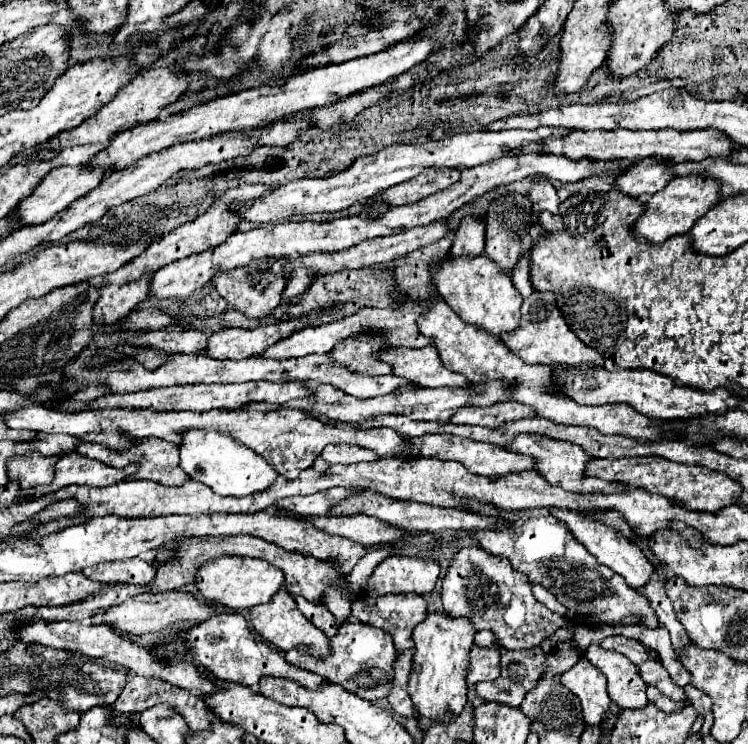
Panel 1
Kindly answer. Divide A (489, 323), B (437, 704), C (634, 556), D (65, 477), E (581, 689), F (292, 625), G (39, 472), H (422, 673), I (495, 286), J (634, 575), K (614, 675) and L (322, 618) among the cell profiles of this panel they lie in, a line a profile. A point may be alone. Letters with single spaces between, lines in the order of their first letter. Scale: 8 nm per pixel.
A I
B H
C J
D
E
F
G
K
L

